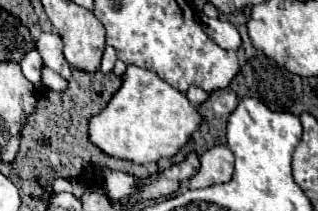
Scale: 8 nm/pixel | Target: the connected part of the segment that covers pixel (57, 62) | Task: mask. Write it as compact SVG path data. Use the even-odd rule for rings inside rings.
M42 32L40 38L36 40L36 50L40 52L44 66L48 66L50 70L58 72L64 78L70 78L70 64L66 62L64 54L62 54L62 38L54 32Z

